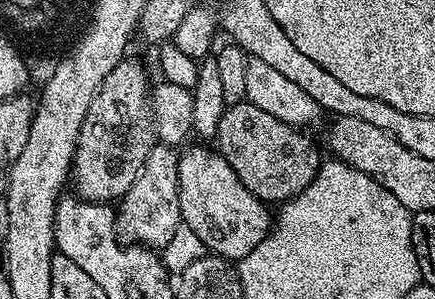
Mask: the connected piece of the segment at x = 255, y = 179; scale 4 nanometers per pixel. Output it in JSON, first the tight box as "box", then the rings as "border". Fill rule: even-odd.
{"box":[217,102,321,204],"border":[[[232,102],[221,116],[217,150],[253,196],[268,204],[282,204],[309,188],[321,165],[318,148],[303,134],[277,116],[269,116],[257,104]]]}

